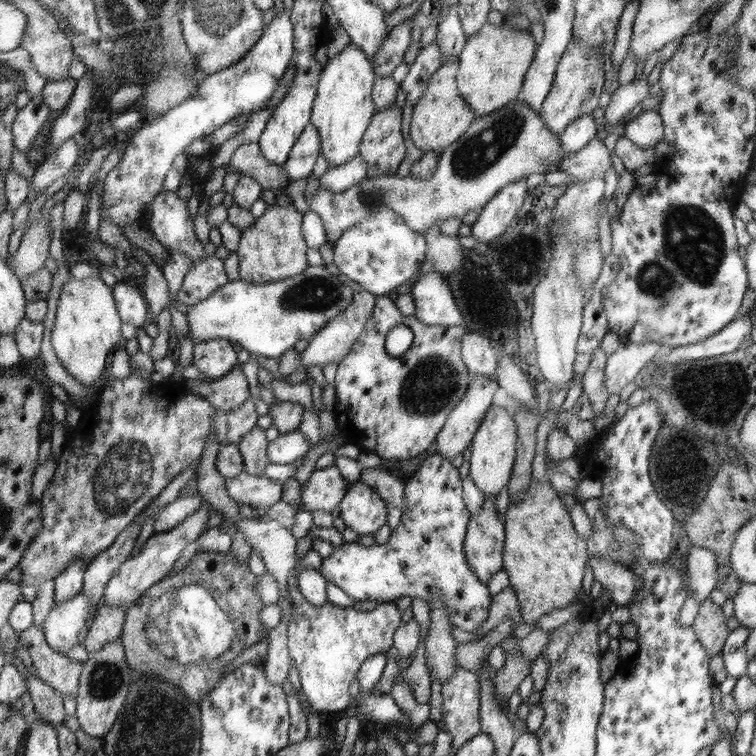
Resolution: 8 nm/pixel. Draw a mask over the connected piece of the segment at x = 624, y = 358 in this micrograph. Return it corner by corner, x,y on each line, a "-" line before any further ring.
662,341
650,343
626,343
621,345
614,354
608,356
604,388
608,394
620,394
625,383
634,382
638,371
652,362
656,353
664,346

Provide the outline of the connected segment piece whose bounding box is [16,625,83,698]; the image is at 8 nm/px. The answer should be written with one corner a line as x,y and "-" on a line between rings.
34,625
28,630
16,632
16,635
16,648
28,648
37,677
59,692
63,698
76,698
83,669
81,662
72,662
64,653
54,650
47,643
43,631

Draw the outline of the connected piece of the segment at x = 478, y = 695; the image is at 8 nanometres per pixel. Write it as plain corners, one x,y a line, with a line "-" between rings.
457,668
454,676
442,684
444,729
452,737
452,752
481,733
482,684
478,674

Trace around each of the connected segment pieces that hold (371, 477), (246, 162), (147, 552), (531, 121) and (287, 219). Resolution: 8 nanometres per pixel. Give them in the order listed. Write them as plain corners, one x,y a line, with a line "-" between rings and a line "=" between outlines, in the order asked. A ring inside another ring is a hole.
364,469
360,471
361,481
371,486
387,504
393,504
403,513
407,512
405,499
405,481
382,469
=
245,142
242,146
236,149
236,152
232,156
228,156
228,162
226,168
230,167
233,171
239,172
241,175
248,175
255,178
262,186
264,190
272,190
278,199
278,192
284,190
289,186
290,180
285,175
283,167
276,164
272,164
261,152
260,145
257,142
=
207,501
201,504
194,512
170,531
154,533
144,542
138,553
127,560
108,579
103,592
103,604
108,606
123,606
127,608
134,604
153,584
160,582
170,573
174,563
182,556
182,550
187,544
194,542
198,537
208,530
205,528
209,512
212,510
=
517,99
510,105
506,105
504,109
478,117
458,141
441,151
436,170
429,177
414,178
412,175
402,177
398,174
383,174
377,177
367,177
344,192
332,192
320,186
313,195
305,199
309,210
315,212
322,219
327,242
332,244
336,243
343,236
343,233
351,229
357,222
378,212
383,206
387,206
396,214
402,215
404,222
412,230
425,235
431,226
440,225
441,220
451,217
462,218
472,210
480,211
483,206
491,202
500,190
512,182
518,182
521,178
534,173
541,173
545,176
547,172
558,169
558,165
561,164
561,160
566,155
562,152
562,145
559,136
548,130
539,113
534,112
526,102
520,102
=
290,198
277,200
274,203
274,205
267,205
267,208
264,211
263,215
255,218
254,224
250,228
247,228
246,230
242,231
239,240
239,245
235,252
239,258
239,276
240,276
239,280
242,280
246,283
264,284
264,283
274,283
274,282
284,281
284,279
296,277
299,274
302,274
304,270
306,270
310,265
310,260
307,258
307,250
310,248
310,246
308,245
306,239
303,237
302,224
303,224
303,215
296,209
296,207
294,207
292,200
290,200

